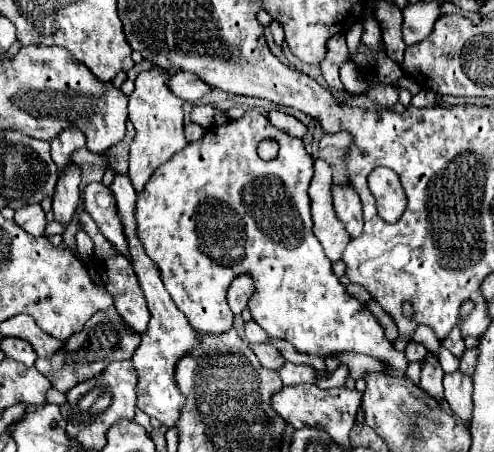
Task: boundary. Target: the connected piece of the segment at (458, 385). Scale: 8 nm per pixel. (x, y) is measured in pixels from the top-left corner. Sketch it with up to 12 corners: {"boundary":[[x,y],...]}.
{"boundary":[[444,376],[444,398],[462,420],[472,418],[472,376]]}

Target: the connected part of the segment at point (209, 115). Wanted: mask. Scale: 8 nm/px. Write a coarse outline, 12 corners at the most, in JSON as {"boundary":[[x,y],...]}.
{"boundary":[[194,106],[192,122],[210,128],[214,122],[212,106]]}

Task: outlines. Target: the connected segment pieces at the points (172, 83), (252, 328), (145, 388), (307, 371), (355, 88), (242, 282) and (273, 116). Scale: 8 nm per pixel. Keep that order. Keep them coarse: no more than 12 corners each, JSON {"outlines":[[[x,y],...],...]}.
{"outlines":[[[188,72],[170,74],[168,88],[186,102],[208,94],[208,84]],[[246,322],[250,344],[268,344],[270,336],[254,322]],[[118,174],[116,198],[148,330],[132,356],[138,408],[174,428],[184,396],[174,382],[198,334],[164,288],[138,238],[136,190]],[[286,362],[278,370],[284,386],[316,382],[314,370]],[[352,61],[340,67],[345,91],[363,94],[369,87]],[[238,276],[228,288],[228,306],[240,314],[252,294],[252,278]],[[272,110],[268,114],[278,130],[302,138],[306,126],[300,120]]]}

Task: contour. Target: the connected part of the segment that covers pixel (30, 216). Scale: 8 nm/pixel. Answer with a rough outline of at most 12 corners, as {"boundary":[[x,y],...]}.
{"boundary":[[40,204],[18,208],[14,222],[32,236],[48,224]]}

